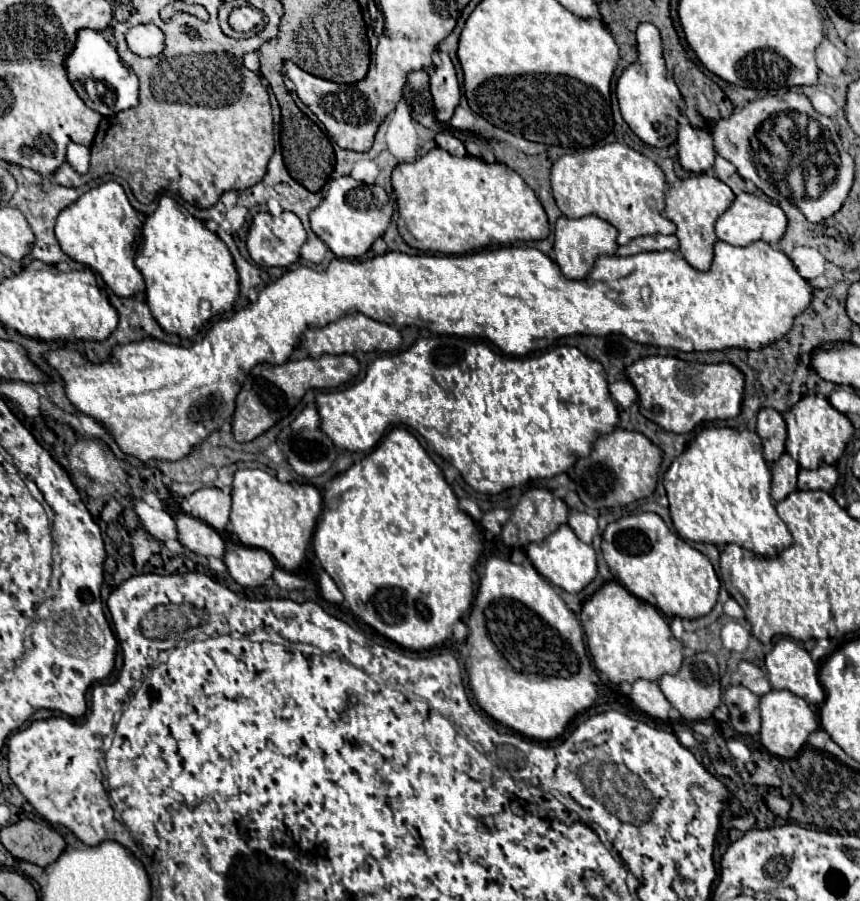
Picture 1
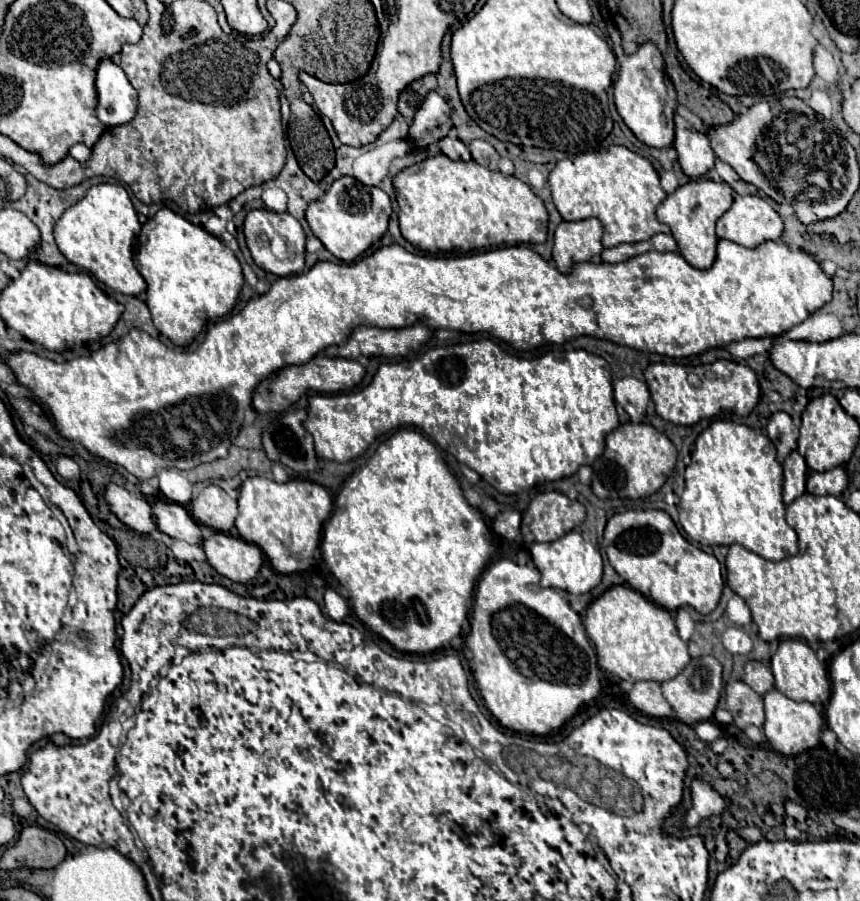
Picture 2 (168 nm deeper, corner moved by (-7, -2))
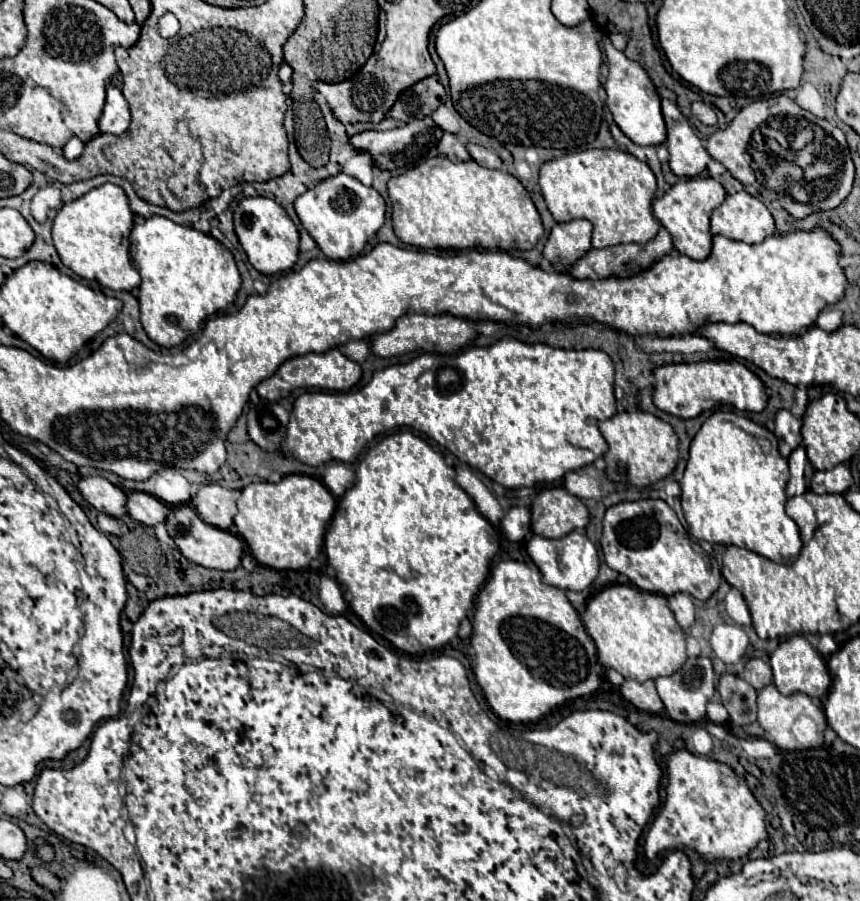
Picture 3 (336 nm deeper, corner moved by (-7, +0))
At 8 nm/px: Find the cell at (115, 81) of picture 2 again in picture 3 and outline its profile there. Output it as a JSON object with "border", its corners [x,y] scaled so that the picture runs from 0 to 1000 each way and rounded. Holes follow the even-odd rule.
{"border":[[[126,93],[123,115],[114,133],[114,142],[116,147],[123,147],[123,149],[144,149],[149,144],[149,138],[151,138],[149,113],[133,93]]]}

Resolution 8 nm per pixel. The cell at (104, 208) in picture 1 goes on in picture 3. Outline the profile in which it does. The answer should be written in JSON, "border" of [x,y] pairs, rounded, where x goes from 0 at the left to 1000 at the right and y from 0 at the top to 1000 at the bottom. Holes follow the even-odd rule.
{"border":[[[119,204],[102,215],[74,226],[60,249],[60,266],[77,297],[98,311],[112,311],[128,322],[153,322],[163,317],[163,304],[151,291],[151,255],[156,238],[149,218],[135,204]]]}

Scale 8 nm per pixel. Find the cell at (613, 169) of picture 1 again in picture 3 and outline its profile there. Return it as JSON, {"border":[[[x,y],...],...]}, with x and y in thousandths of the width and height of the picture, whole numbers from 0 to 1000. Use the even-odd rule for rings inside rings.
{"border":[[[705,164],[658,171],[628,184],[626,204],[647,246],[663,246],[670,242],[688,246],[691,275],[753,269],[767,253],[756,233],[763,213],[763,198],[751,180],[730,169]]]}

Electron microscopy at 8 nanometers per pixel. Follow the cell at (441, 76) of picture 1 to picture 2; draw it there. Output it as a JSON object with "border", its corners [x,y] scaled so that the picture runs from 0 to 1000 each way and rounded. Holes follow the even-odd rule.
{"border":[[[502,100],[477,140],[477,155],[484,164],[495,164],[498,160],[516,153],[526,142],[526,127],[528,122],[523,111],[512,107],[509,100]]]}

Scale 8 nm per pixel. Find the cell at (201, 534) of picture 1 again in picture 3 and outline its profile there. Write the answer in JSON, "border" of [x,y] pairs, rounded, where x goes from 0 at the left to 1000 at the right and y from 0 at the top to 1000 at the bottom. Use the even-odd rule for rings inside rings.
{"border":[[[147,546],[147,566],[158,579],[170,584],[191,579],[195,573],[195,564],[170,546]]]}

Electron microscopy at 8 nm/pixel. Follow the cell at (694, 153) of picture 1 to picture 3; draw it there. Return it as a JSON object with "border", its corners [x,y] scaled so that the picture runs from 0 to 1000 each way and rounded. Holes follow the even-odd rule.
{"border":[[[770,109],[770,129],[774,138],[774,164],[779,169],[779,189],[786,195],[812,195],[826,180],[814,153],[791,127],[788,118]]]}

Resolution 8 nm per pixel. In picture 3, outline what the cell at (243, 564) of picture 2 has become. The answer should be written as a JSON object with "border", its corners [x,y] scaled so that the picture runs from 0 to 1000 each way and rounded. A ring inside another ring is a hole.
{"border":[[[221,562],[200,564],[198,570],[193,573],[193,588],[195,588],[198,597],[205,602],[207,613],[226,626],[233,626],[237,630],[249,630],[249,633],[274,633],[279,626],[281,602],[274,595],[270,595],[267,590],[235,579],[233,573],[228,570],[228,566]]]}

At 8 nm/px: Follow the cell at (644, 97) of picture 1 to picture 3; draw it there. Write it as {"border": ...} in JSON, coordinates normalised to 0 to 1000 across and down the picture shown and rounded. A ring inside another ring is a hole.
{"border":[[[707,40],[700,42],[702,47],[702,60],[707,69],[707,87],[702,91],[705,100],[705,115],[712,124],[714,135],[719,142],[742,162],[765,162],[774,158],[774,140],[767,122],[767,107],[749,80],[749,75],[742,69],[733,69],[721,55],[712,51]]]}

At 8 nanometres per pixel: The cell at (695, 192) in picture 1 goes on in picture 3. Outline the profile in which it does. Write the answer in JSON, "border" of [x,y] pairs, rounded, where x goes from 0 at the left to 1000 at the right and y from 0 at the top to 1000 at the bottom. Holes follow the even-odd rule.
{"border":[[[800,198],[795,202],[784,204],[770,220],[765,220],[758,229],[760,240],[770,246],[770,251],[779,257],[784,275],[805,286],[819,289],[828,277],[828,260],[826,260],[826,238],[835,231],[844,220],[844,211],[830,198]]]}

